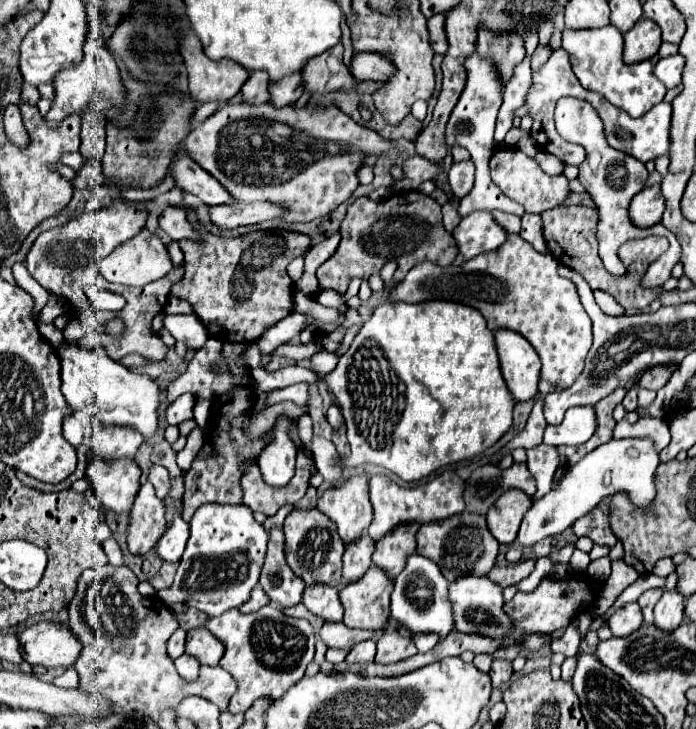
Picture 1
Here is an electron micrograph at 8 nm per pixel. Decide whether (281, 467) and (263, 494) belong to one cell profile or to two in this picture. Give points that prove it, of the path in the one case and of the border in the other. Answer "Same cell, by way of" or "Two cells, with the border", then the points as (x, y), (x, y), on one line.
Two cells, with the border (257, 464), (265, 483), (273, 487), (284, 487), (295, 476), (298, 450)

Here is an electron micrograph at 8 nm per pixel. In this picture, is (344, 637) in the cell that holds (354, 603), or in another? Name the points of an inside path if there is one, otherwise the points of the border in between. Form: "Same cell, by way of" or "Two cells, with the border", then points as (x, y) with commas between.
Two cells, with the border (342, 622), (347, 627), (360, 630), (376, 631), (378, 634)

